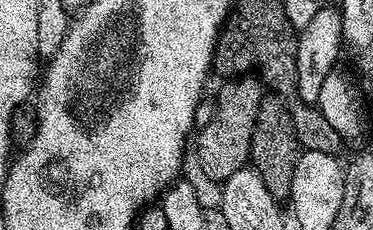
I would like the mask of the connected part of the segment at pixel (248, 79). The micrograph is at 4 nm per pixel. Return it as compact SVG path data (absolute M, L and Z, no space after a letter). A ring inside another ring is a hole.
M241 75L223 82L220 94L214 97L212 118L198 130L196 137L196 161L200 169L216 183L223 183L234 171L245 168L251 155L251 136L259 101L266 89L255 76Z

